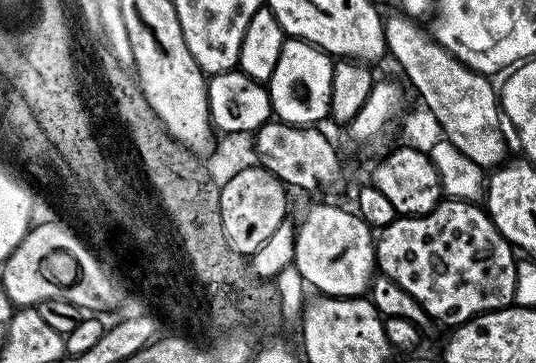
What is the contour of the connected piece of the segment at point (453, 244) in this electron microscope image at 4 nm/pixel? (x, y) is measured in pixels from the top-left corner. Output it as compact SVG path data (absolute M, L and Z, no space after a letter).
M469 201L465 207L443 207L441 203L437 205L430 213L425 215L414 215L411 217L397 217L390 224L390 226L383 228L379 232L380 240L375 240L374 255L376 251L376 263L380 266L379 274L387 276L397 284L417 304L424 306L424 311L428 315L448 315L452 314L452 323L459 325L466 319L471 319L481 312L496 311L500 307L509 306L510 301L516 299L516 268L518 266L518 259L512 256L514 247L507 240L504 235L495 227L494 221L491 219L487 210L483 206L476 207L476 203Z

